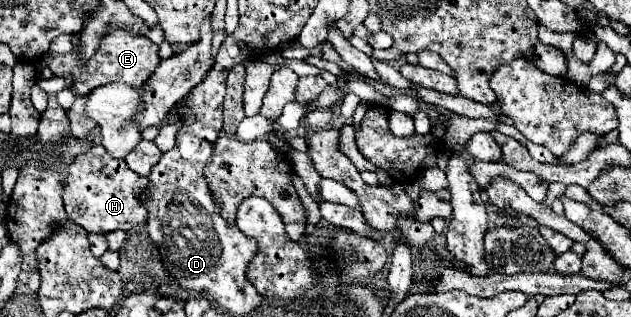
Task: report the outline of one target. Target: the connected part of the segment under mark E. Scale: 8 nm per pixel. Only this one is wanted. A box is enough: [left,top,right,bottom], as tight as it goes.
[41,30,161,96]

